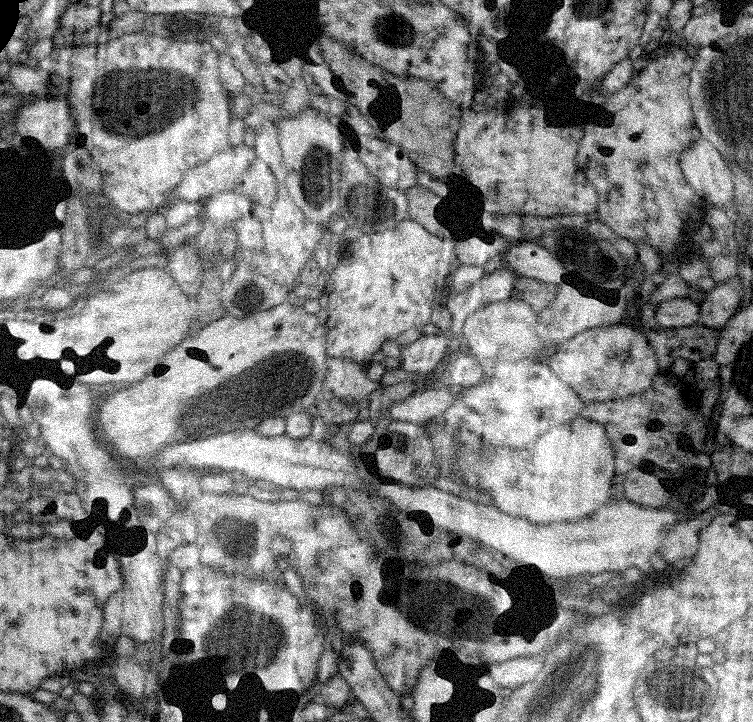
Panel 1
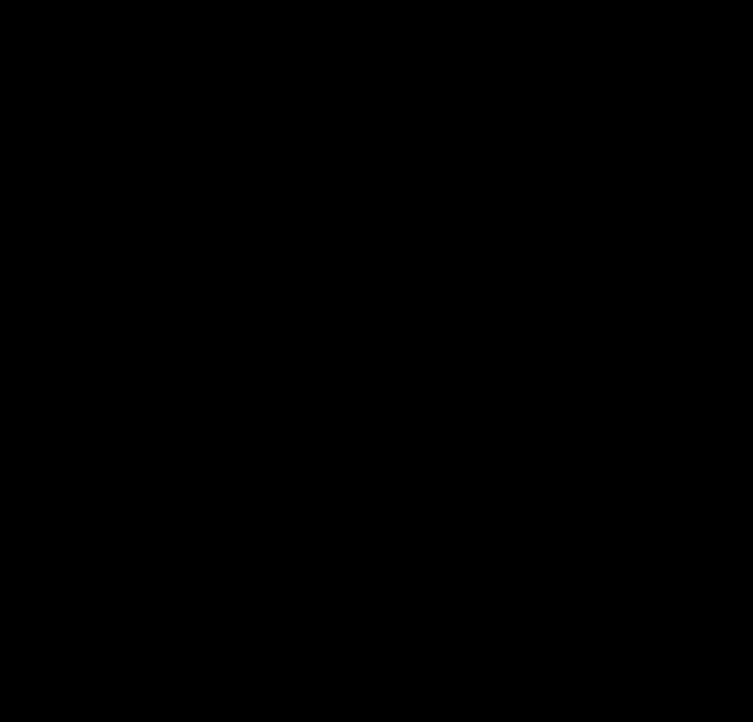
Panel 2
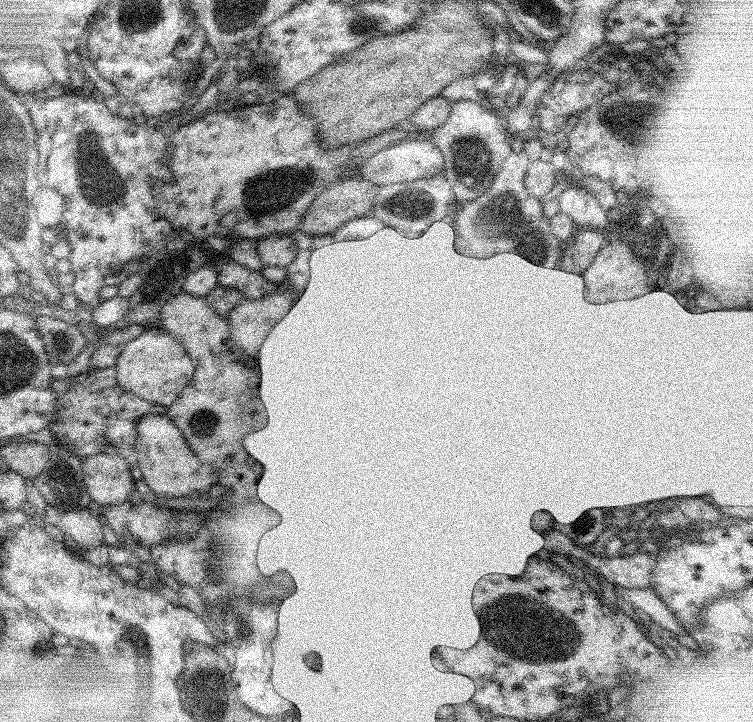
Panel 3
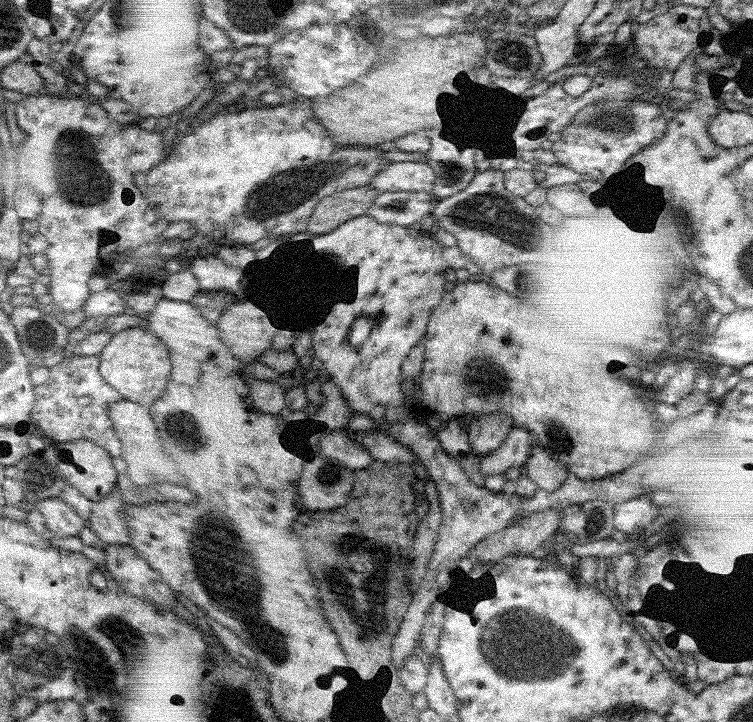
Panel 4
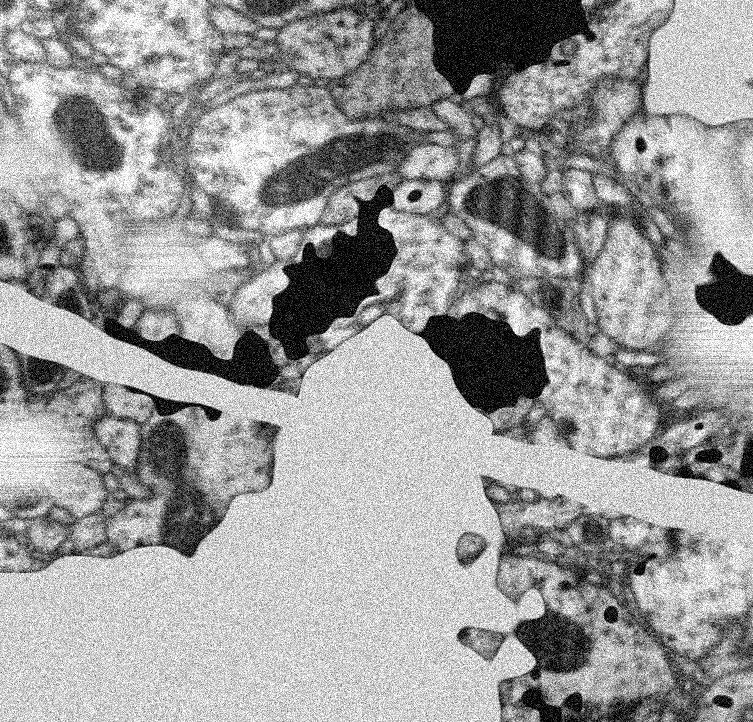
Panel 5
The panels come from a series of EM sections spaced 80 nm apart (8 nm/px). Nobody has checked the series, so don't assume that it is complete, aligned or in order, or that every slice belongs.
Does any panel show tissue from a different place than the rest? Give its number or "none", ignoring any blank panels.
none

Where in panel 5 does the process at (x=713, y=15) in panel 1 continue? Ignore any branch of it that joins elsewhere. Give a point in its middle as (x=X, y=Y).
(x=22, y=47)

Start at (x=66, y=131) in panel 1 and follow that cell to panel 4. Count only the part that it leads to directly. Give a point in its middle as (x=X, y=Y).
(x=731, y=129)

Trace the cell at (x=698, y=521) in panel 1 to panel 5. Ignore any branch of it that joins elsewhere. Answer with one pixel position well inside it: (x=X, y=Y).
(x=45, y=537)

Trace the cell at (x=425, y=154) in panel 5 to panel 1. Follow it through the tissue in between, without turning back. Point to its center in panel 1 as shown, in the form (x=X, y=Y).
(x=391, y=166)

